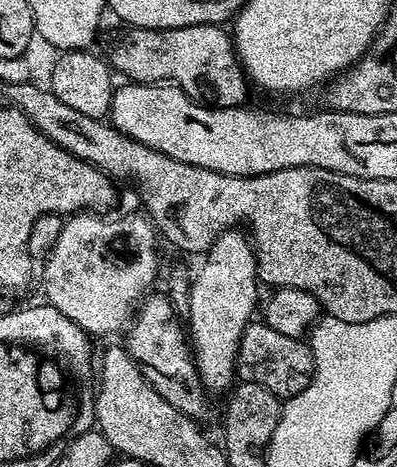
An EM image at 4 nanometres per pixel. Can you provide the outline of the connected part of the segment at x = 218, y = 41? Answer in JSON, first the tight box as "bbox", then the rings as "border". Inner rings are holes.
{"bbox":[107,25,247,109],"border":[[[192,25],[170,29],[130,28],[107,53],[118,74],[133,83],[172,83],[201,104],[232,109],[246,104],[247,78],[237,59],[233,38],[221,25]]]}

